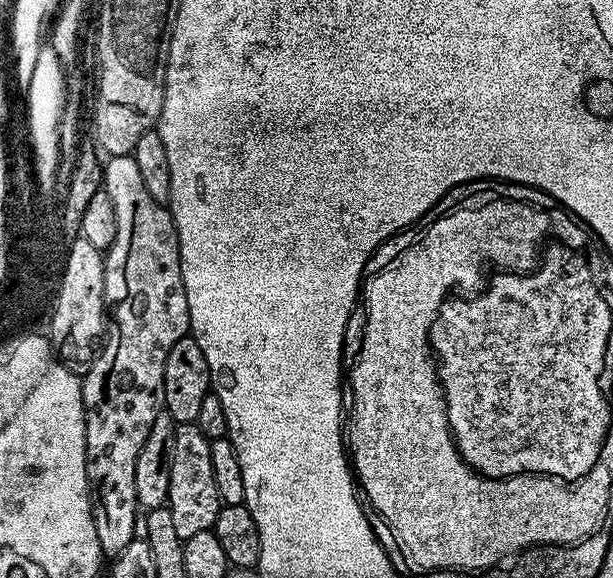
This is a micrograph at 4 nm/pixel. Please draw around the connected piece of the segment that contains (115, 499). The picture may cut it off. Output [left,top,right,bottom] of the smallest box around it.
[81,155,191,555]

